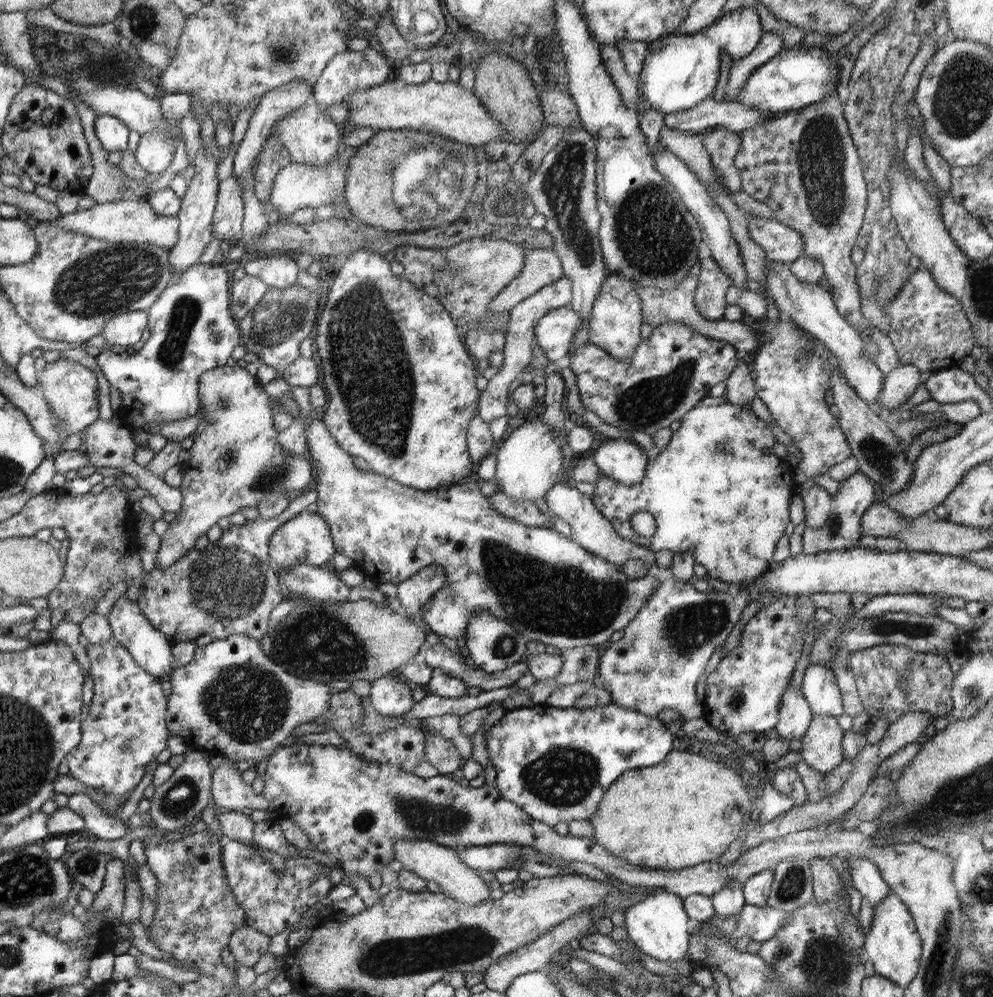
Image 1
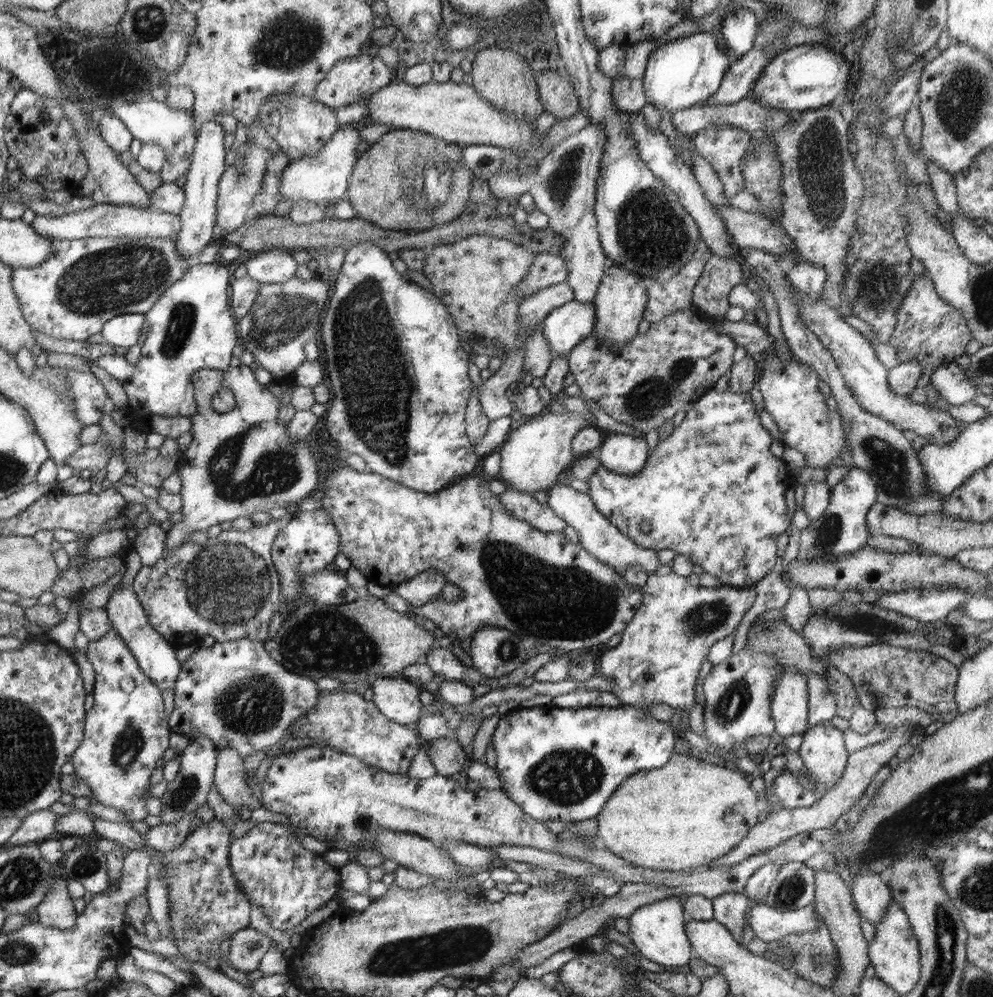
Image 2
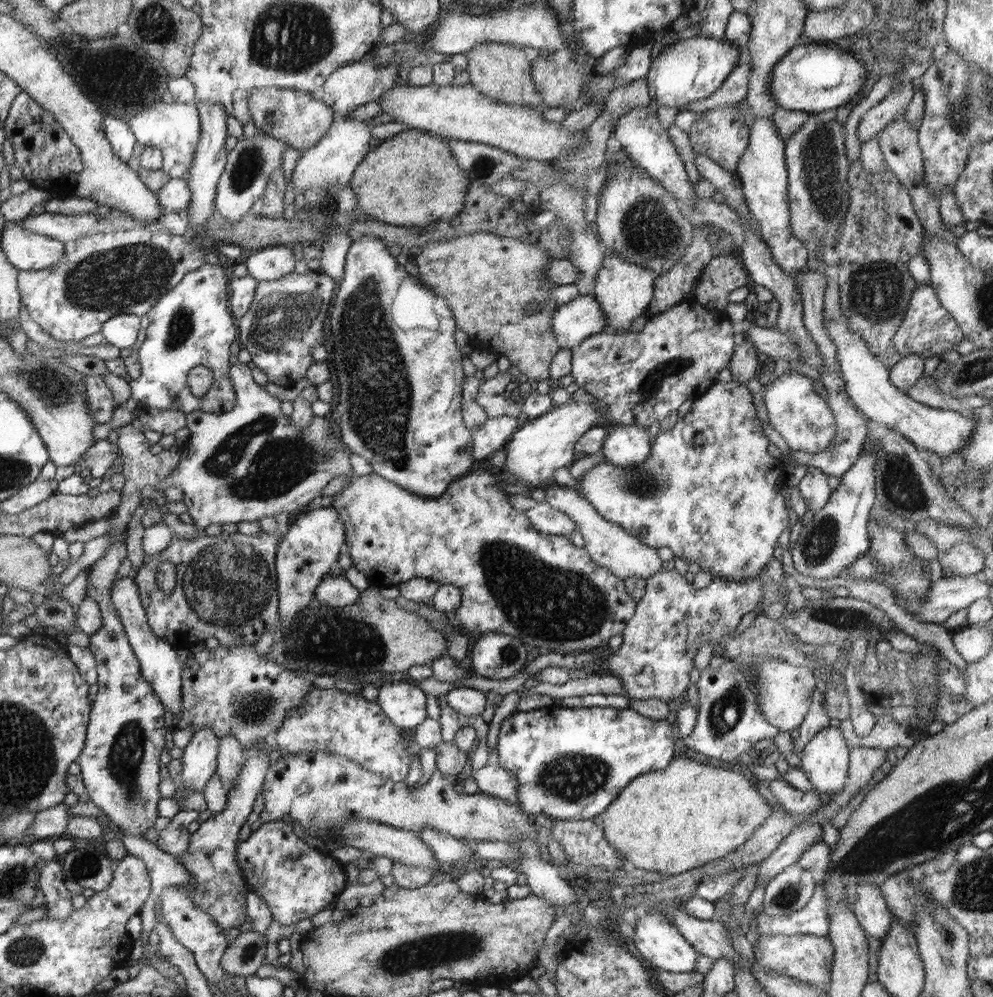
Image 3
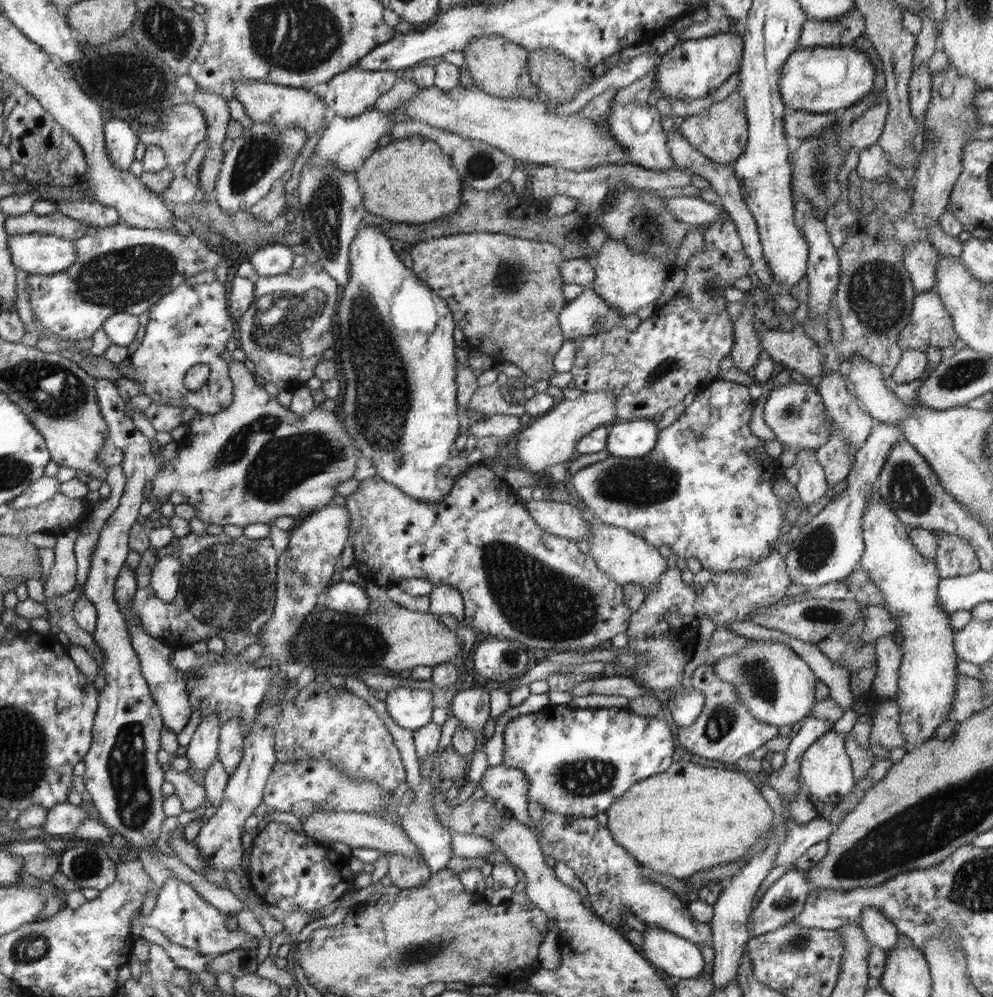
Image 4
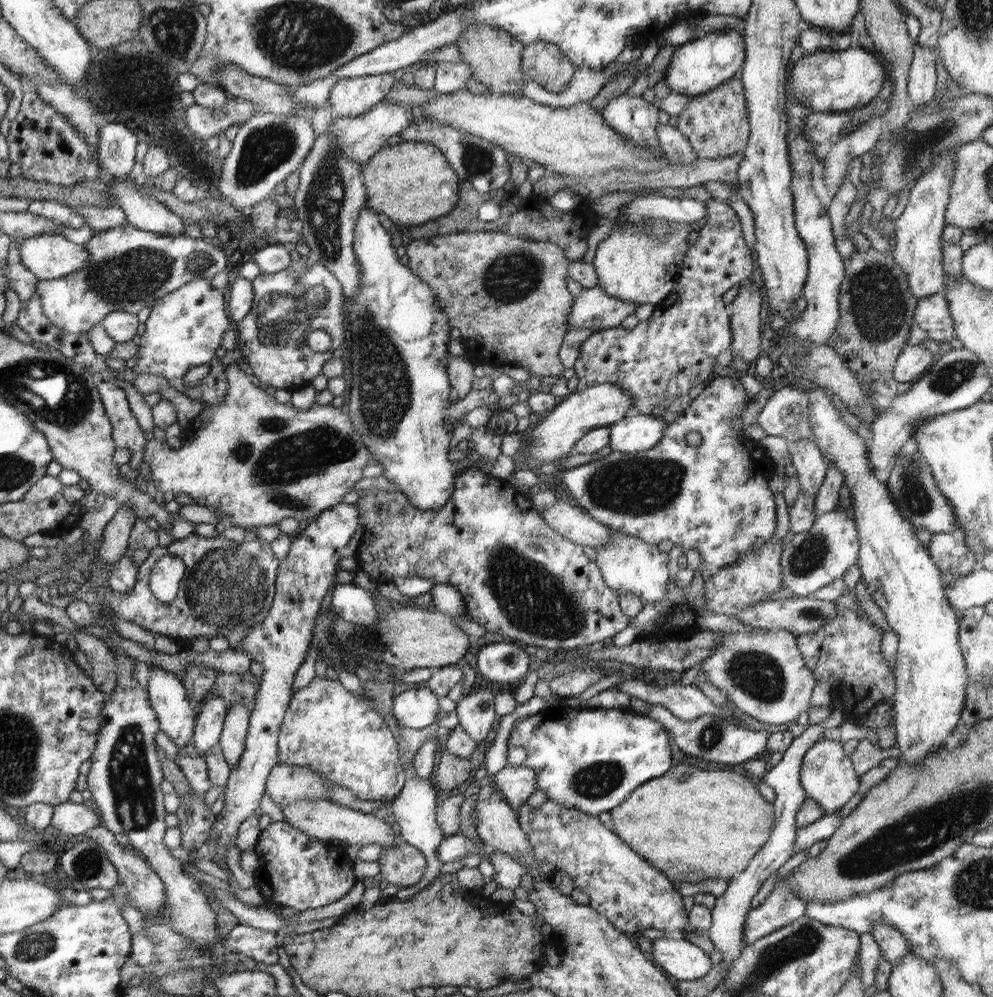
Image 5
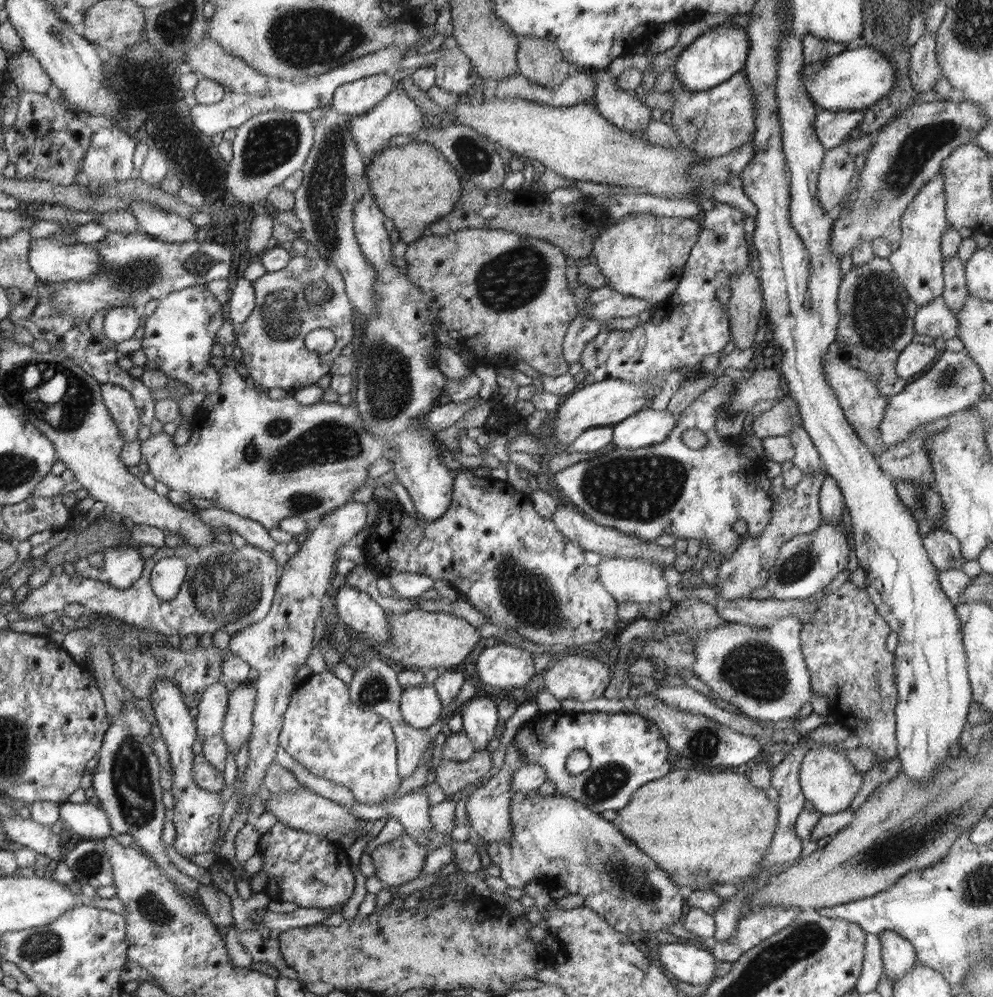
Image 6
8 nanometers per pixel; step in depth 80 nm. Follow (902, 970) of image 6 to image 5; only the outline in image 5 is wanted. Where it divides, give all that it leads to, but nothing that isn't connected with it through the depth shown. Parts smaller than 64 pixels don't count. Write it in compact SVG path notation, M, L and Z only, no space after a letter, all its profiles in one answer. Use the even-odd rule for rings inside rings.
M881 922L874 923L869 934L876 940L881 956L890 962L892 968L902 962L902 957L908 956L912 952L909 941L892 925Z

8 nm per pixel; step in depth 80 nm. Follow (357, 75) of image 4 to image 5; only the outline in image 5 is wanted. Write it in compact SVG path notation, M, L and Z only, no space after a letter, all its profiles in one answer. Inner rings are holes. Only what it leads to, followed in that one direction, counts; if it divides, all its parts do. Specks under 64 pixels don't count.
M393 73L339 80L330 89L328 100L334 116L355 118L366 114L373 106L385 100L396 81Z

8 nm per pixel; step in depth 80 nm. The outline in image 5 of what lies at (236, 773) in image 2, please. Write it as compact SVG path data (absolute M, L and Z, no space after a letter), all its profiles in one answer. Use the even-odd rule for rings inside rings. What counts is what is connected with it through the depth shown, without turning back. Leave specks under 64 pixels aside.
M243 702L231 706L226 713L219 744L226 762L231 767L244 753L250 713Z

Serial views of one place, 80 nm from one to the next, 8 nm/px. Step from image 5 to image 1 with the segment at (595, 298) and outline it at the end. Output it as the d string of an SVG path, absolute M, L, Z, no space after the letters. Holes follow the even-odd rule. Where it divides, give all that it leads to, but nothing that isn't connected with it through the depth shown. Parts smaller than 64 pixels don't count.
M569 305L550 311L535 324L535 342L549 362L556 362L567 355L575 332L586 329L586 322Z

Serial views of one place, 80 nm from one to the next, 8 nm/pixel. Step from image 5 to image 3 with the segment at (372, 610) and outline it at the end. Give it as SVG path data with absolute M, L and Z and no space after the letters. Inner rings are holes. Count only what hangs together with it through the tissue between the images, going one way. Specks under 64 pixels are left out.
M326 575L314 590L314 597L321 605L332 606L352 606L358 602L361 592L346 579L344 575Z

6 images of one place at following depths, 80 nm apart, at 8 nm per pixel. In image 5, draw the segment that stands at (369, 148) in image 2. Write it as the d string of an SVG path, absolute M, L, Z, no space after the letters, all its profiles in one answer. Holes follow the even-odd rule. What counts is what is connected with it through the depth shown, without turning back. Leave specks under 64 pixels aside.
M400 141L400 143L395 145L386 145L385 148L380 149L372 158L369 158L368 162L365 162L361 166L361 179L363 185L366 187L367 194L367 206L378 214L384 214L388 216L396 225L404 228L411 229L415 226L420 226L428 221L433 221L438 217L447 215L452 209L456 208L458 205L458 174L457 171L453 169L453 166L449 163L449 159L441 153L441 150L430 144L429 142L418 142L418 141Z

